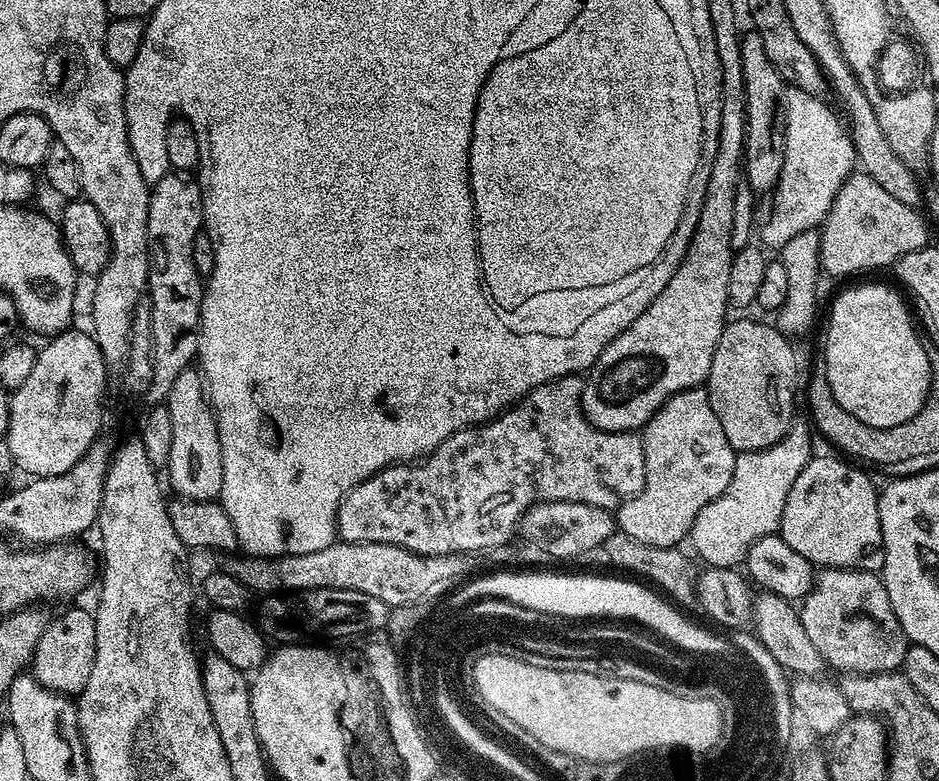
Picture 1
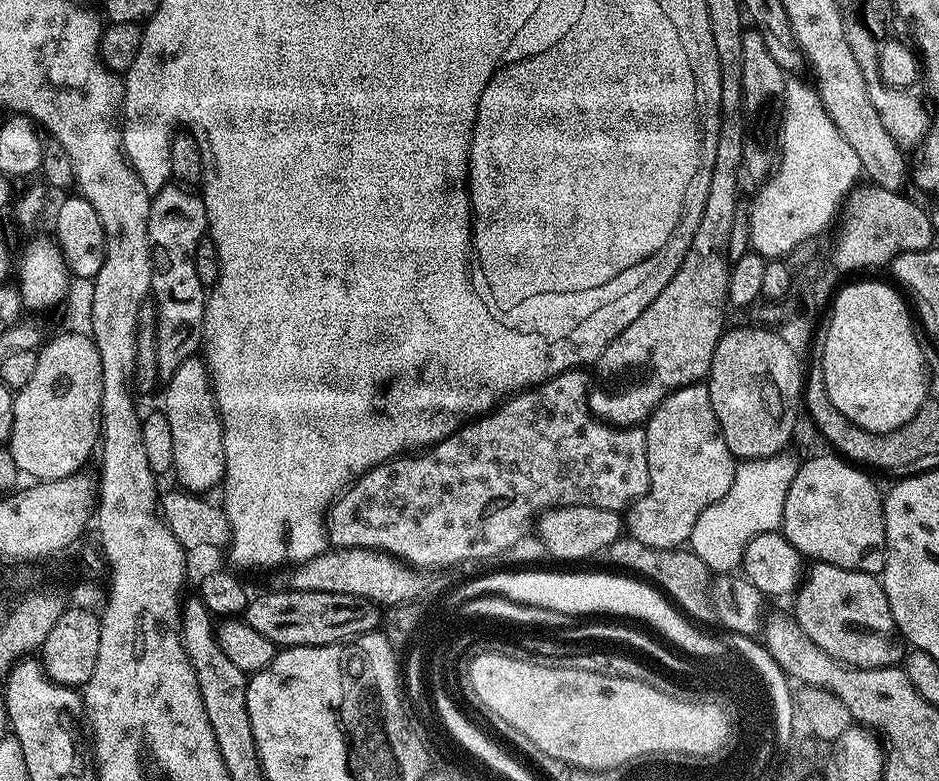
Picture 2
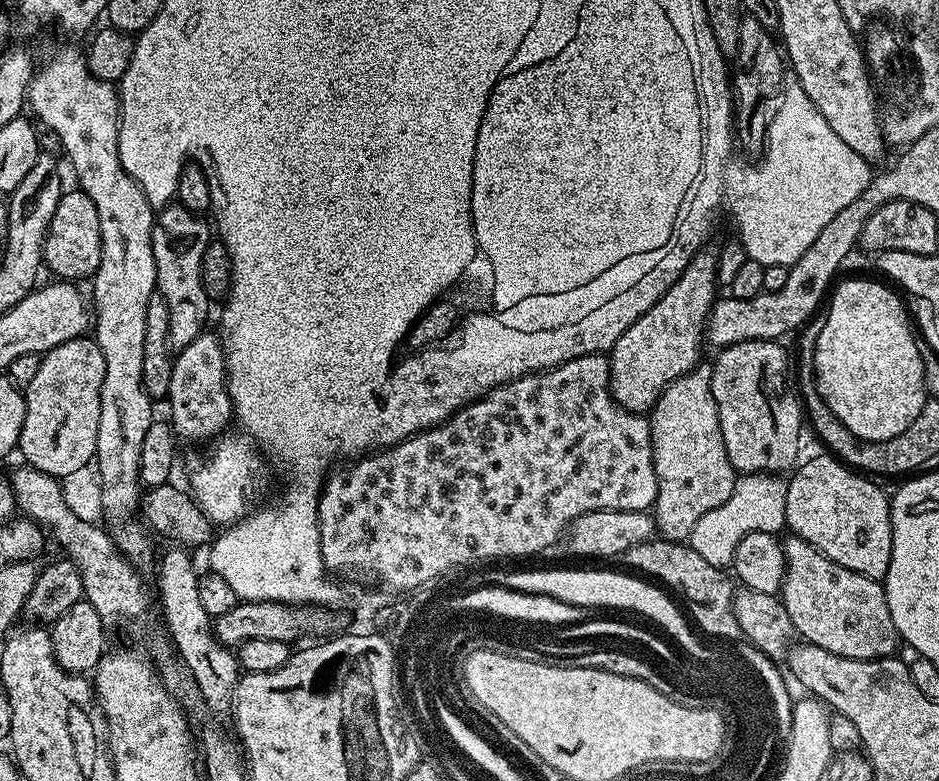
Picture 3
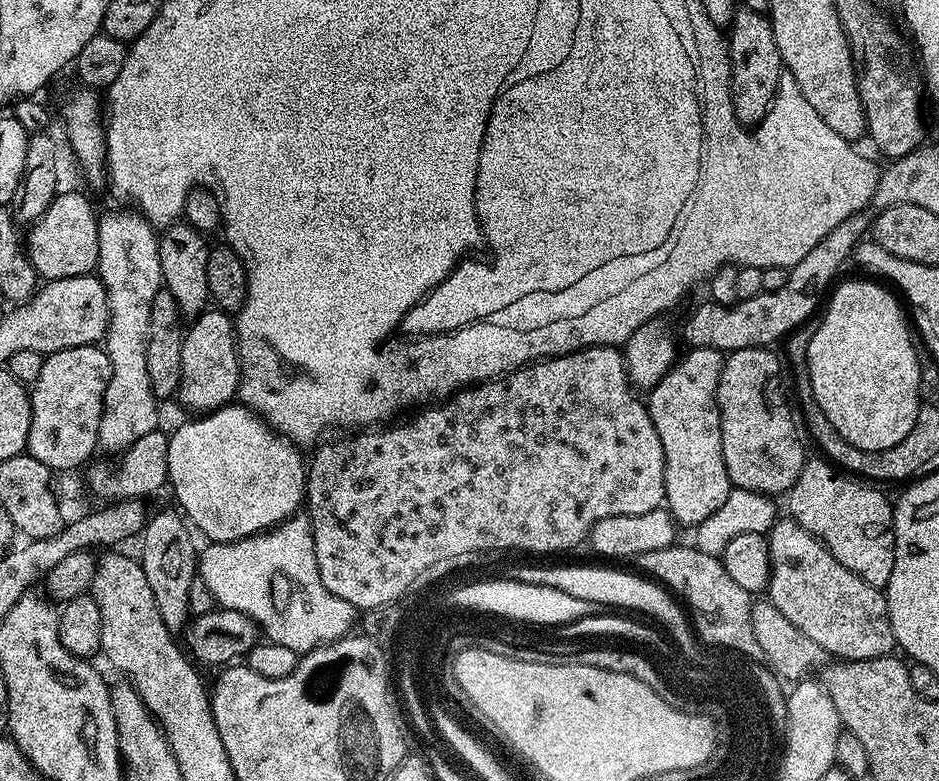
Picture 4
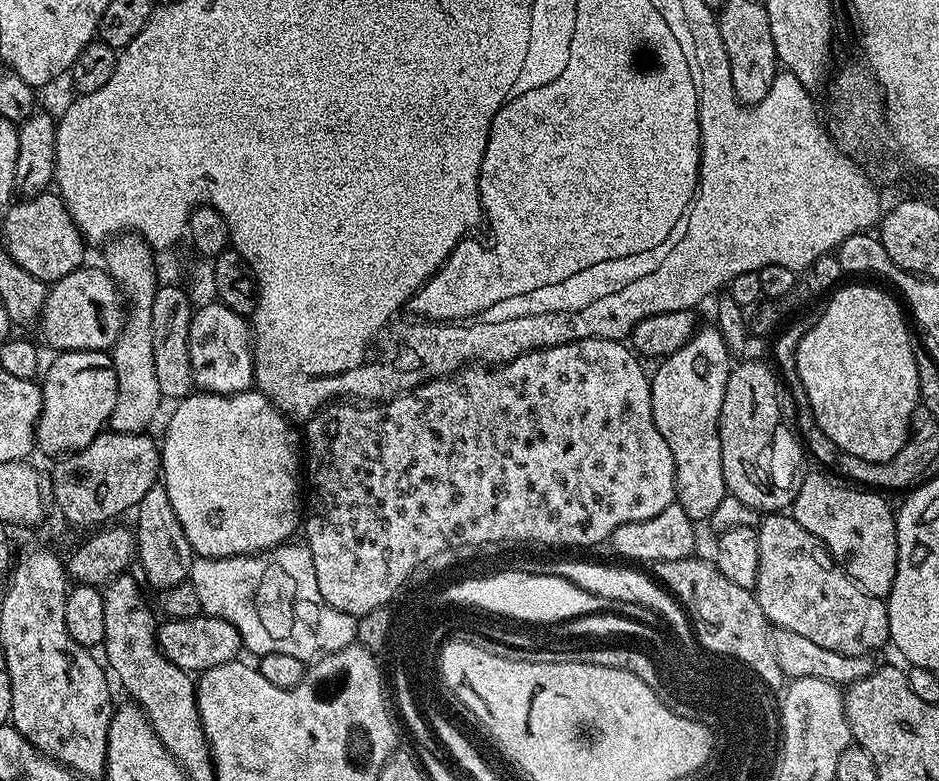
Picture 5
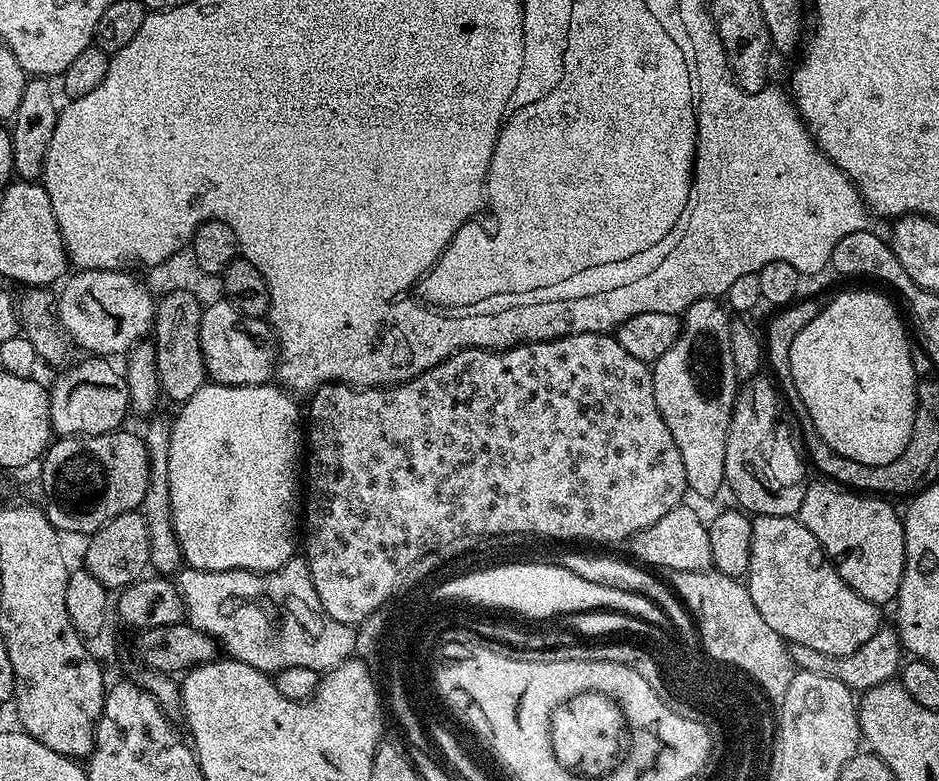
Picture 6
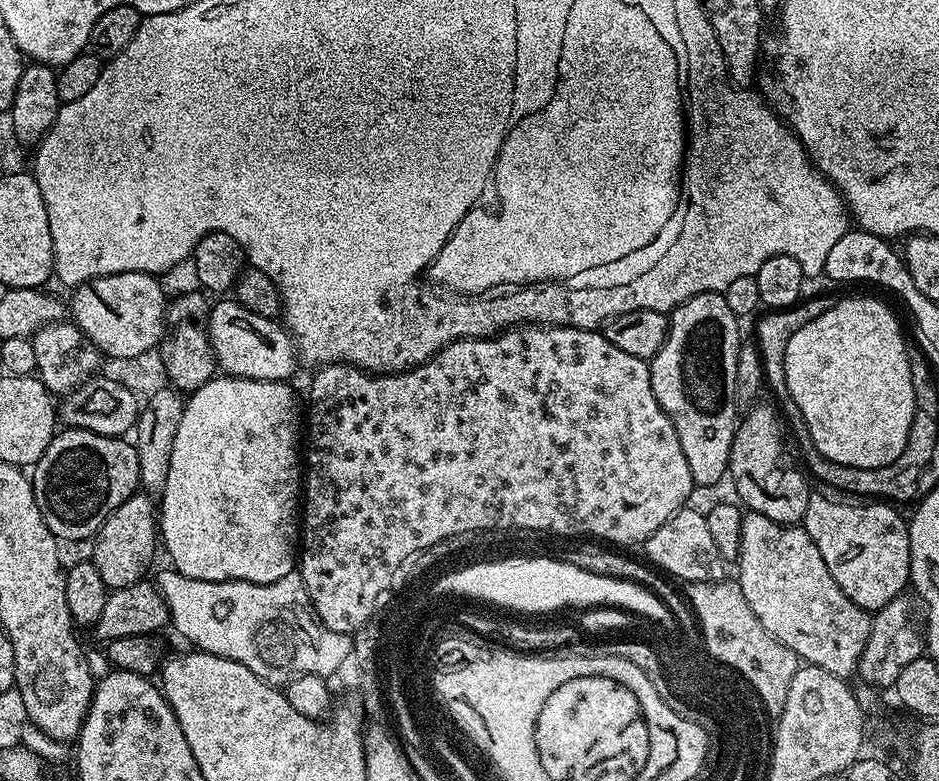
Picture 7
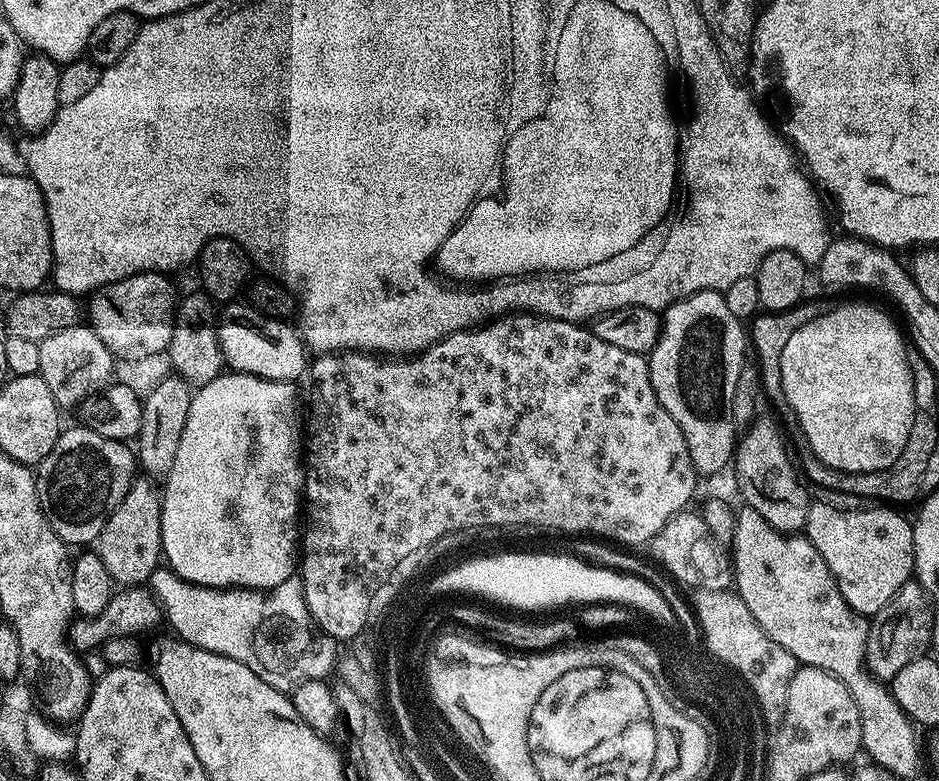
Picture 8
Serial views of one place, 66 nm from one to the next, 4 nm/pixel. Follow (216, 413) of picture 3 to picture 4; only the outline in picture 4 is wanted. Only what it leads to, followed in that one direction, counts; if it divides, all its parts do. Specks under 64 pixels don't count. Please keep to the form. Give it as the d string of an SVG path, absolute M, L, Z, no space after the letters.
M205 310L200 313L199 316L195 317L191 321L192 324L187 325L186 331L183 333L184 341L182 342L182 378L180 379L180 390L178 393L178 400L181 400L186 407L189 408L189 413L192 414L203 414L205 412L212 412L216 408L223 408L226 404L231 404L237 399L240 390L240 349L236 347L236 330L234 327L234 320L231 315L227 312L222 312L219 310Z

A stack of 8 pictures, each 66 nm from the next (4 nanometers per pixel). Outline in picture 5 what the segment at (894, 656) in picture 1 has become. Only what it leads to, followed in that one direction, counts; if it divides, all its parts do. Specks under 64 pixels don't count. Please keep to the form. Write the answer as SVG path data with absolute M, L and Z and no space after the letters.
M791 514L765 515L756 533L758 582L754 591L769 625L794 630L826 650L847 656L866 656L889 643L887 603L859 588L840 569L823 540L810 534Z

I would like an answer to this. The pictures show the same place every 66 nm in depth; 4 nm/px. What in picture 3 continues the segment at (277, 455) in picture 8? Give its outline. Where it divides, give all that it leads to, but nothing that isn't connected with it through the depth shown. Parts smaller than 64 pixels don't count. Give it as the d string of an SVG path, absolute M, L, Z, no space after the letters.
M243 434L221 435L212 446L212 453L192 472L190 495L213 525L232 526L253 511L256 496L262 495L268 484L269 465L255 443Z

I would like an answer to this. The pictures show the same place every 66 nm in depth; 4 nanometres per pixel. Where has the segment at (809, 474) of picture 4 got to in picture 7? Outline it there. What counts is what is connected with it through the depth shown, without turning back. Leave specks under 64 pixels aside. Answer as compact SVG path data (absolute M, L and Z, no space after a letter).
M816 494L809 495L808 509L802 521L802 527L810 534L818 554L824 556L826 570L834 574L834 582L850 598L850 602L861 605L865 612L875 614L883 605L905 591L910 574L910 534L906 531L905 517L896 516L895 507L881 506L876 502L848 502L823 500Z

